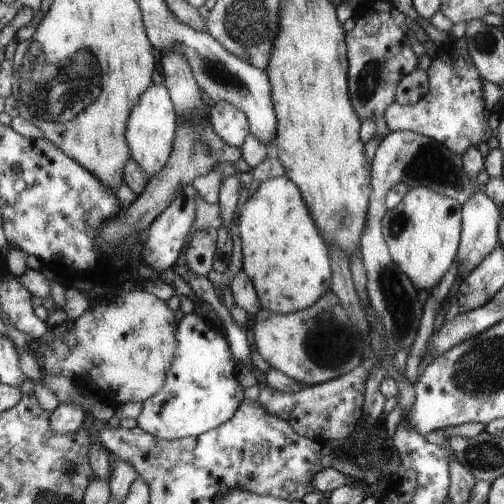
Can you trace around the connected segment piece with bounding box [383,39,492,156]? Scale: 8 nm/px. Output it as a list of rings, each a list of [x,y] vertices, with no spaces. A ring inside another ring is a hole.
[[[454,39],[439,46],[439,53],[433,58],[427,75],[429,91],[426,96],[411,105],[394,102],[383,114],[390,132],[414,131],[462,156],[468,147],[485,148],[487,140],[492,137],[492,130],[486,120],[482,120],[484,98],[481,74],[466,46]]]

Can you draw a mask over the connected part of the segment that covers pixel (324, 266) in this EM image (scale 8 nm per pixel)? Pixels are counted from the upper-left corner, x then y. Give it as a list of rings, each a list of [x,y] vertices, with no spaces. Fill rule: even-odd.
[[[286,174],[254,185],[254,194],[245,202],[240,213],[238,228],[243,252],[241,268],[255,284],[260,308],[278,314],[293,313],[310,307],[330,290],[333,270],[330,270],[328,242],[315,224],[299,185]]]

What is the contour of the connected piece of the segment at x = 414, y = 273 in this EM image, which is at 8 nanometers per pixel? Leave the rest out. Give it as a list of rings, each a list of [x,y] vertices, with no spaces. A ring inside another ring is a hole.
[[[412,187],[393,208],[387,209],[382,227],[392,260],[409,276],[418,290],[431,292],[455,262],[459,250],[463,212],[460,201],[423,187]]]

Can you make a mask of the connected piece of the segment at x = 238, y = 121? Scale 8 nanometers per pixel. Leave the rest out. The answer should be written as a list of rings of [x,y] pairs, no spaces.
[[[226,101],[212,104],[209,112],[209,123],[222,140],[239,149],[250,134],[247,113]]]

